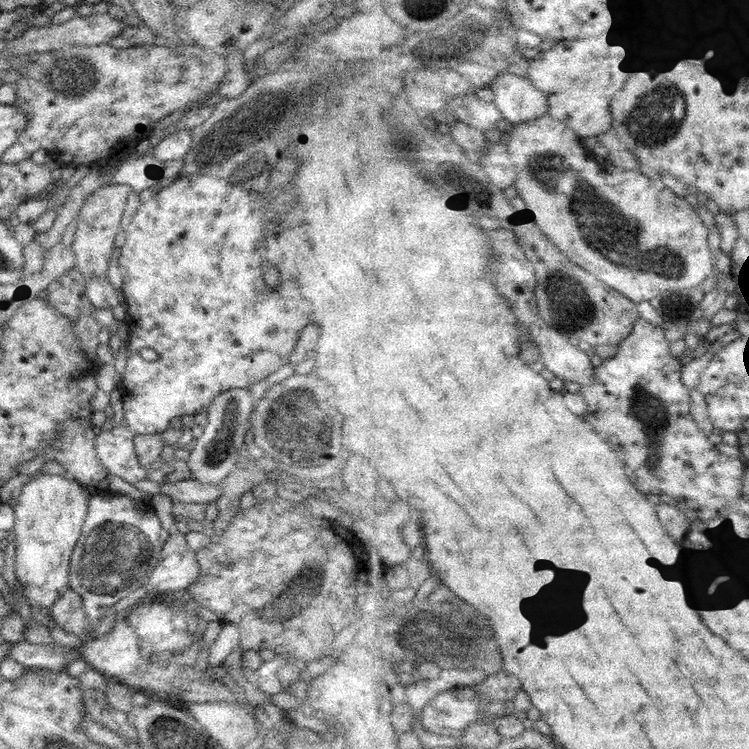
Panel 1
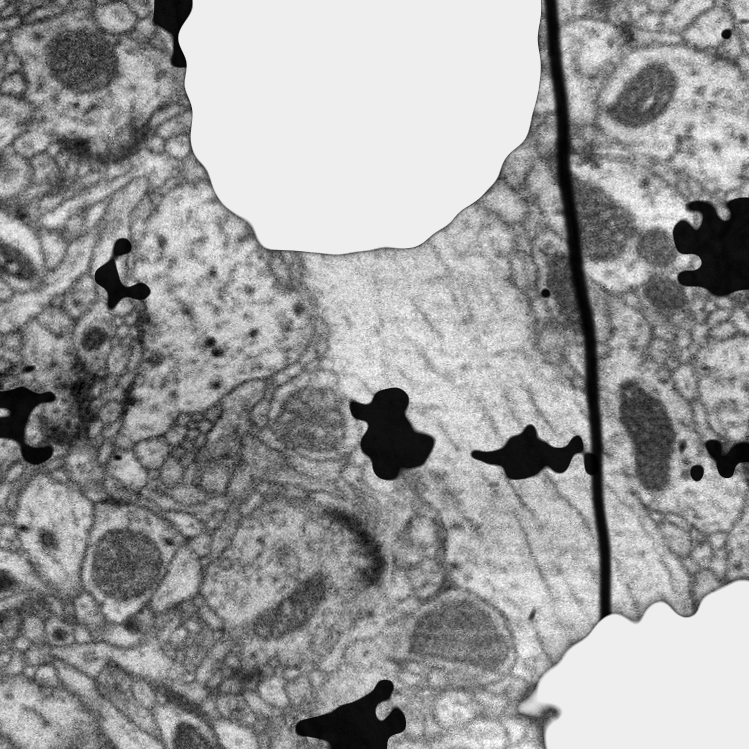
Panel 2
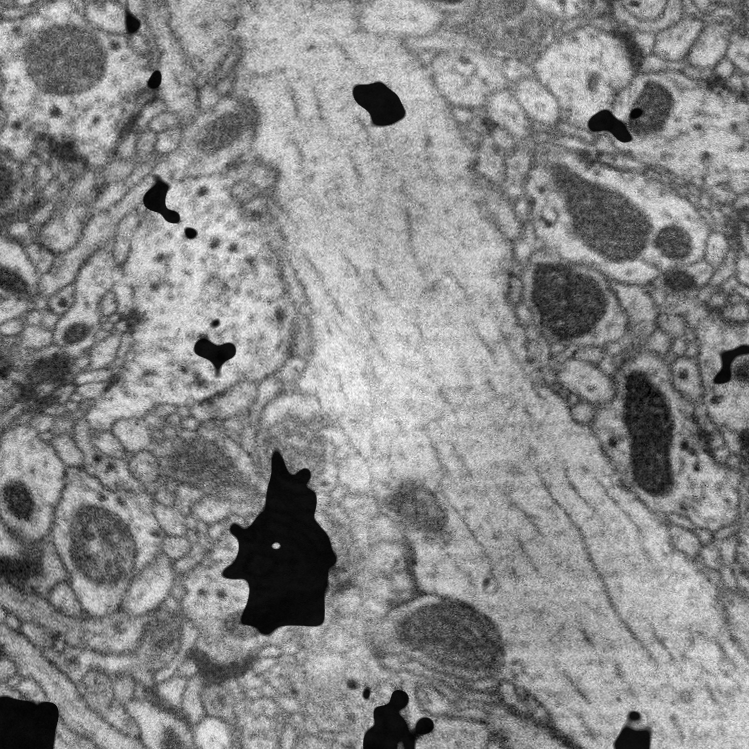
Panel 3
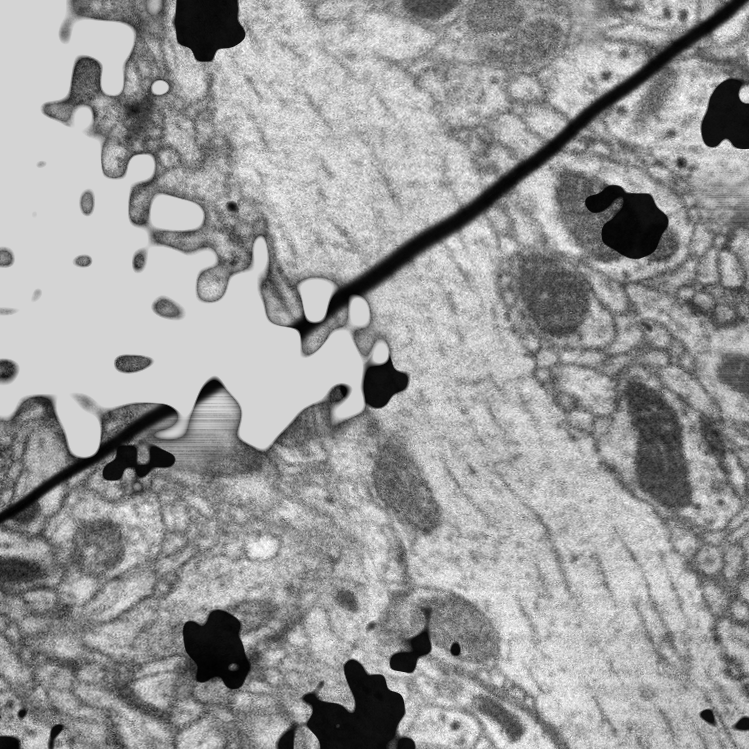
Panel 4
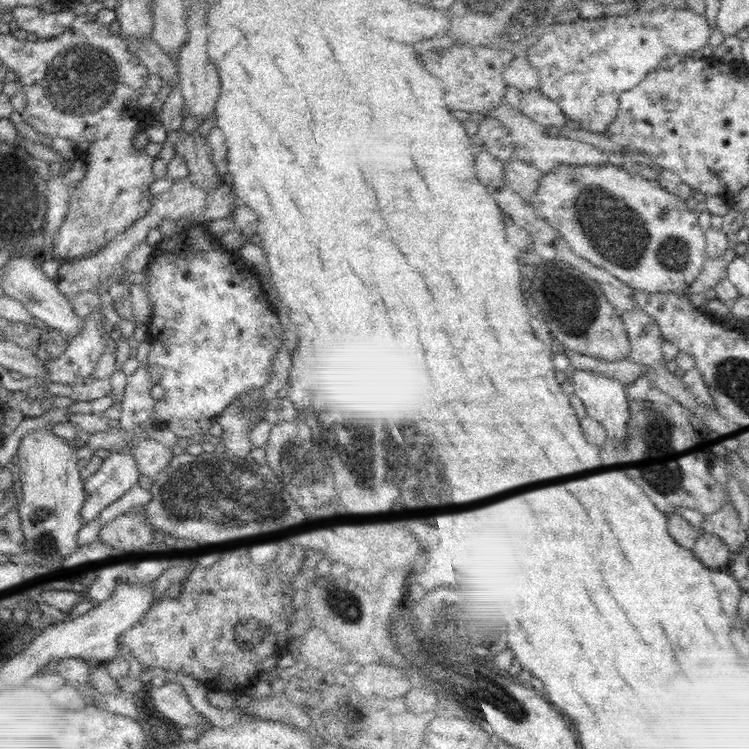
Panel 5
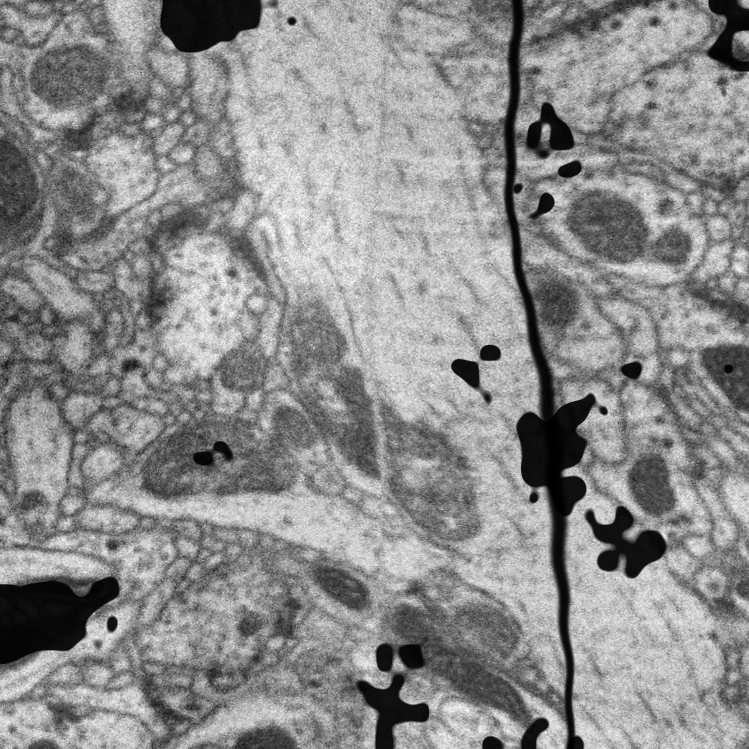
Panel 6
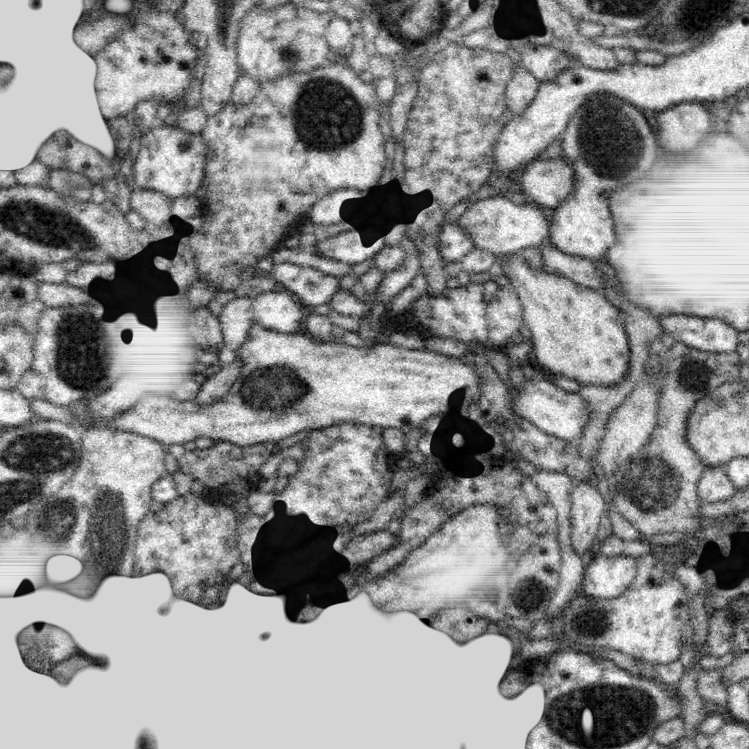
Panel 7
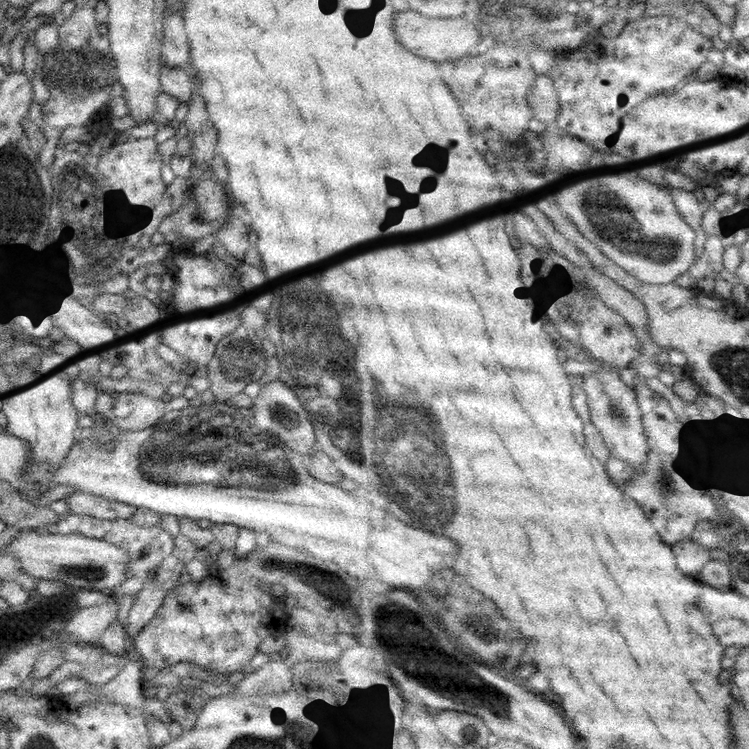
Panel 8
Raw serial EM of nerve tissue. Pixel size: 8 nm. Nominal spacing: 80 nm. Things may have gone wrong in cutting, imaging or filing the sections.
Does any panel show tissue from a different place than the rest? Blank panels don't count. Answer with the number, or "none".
7

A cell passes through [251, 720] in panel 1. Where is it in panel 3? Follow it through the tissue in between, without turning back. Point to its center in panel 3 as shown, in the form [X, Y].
[212, 736]

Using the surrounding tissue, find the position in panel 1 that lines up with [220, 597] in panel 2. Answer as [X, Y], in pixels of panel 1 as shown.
[209, 592]

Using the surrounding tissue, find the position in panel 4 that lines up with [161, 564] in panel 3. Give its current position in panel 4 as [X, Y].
[155, 558]

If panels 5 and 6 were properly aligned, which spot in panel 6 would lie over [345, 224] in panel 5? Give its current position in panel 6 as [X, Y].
[348, 225]

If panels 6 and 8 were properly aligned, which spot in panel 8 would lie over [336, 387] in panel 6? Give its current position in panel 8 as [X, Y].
[329, 371]

